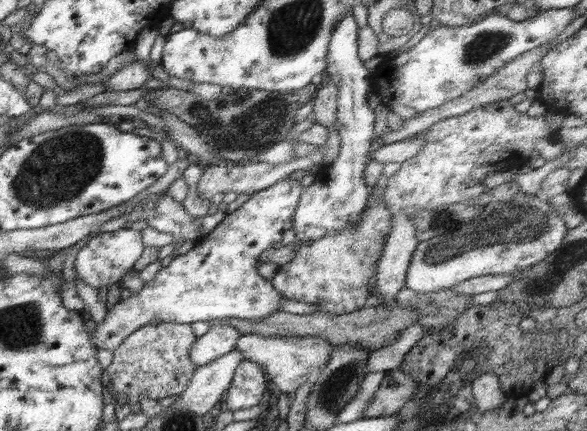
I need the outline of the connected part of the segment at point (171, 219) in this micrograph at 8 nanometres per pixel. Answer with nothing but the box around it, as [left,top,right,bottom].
[144,191,226,247]

